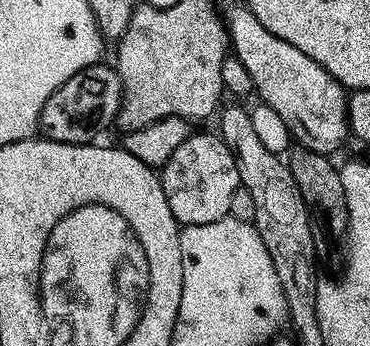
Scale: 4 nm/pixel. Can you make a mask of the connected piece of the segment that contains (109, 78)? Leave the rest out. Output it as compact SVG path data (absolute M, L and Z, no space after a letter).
M95 64L76 72L44 104L38 121L39 131L52 142L84 146L95 141L94 138L105 126L113 127L122 103L122 85L117 69L113 65Z

